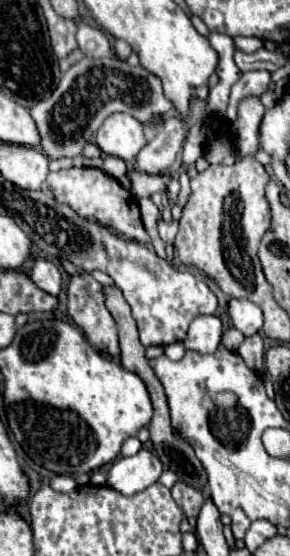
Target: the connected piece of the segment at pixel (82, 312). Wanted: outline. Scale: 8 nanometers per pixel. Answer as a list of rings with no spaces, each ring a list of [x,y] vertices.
[[[89,273],[85,275],[75,275],[69,281],[67,287],[67,309],[75,325],[85,333],[87,341],[91,347],[103,355],[109,355],[111,359],[119,357],[119,341],[117,341],[117,325],[111,313],[105,307],[105,295],[103,295],[103,285],[97,283]]]

